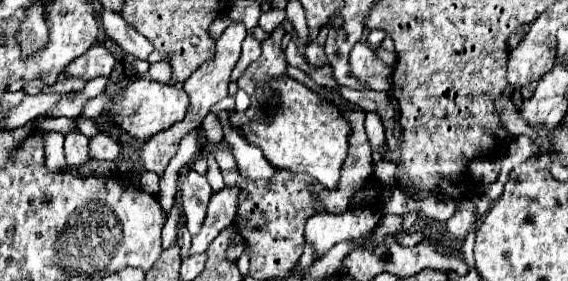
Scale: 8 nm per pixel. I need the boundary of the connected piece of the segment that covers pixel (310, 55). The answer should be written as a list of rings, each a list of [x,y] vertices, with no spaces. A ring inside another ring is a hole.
[[[323,27],[323,29],[319,31],[317,39],[315,39],[311,45],[305,47],[305,59],[307,59],[309,65],[313,65],[313,67],[323,67],[323,65],[327,65],[327,57],[325,57],[325,51],[323,51],[325,39],[327,39],[327,31],[325,31],[325,27]]]

